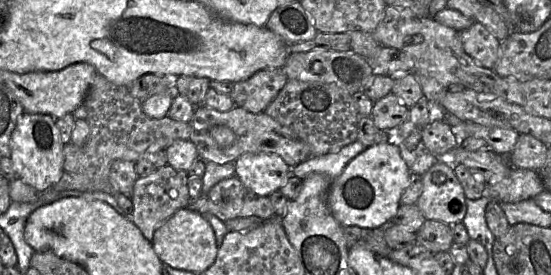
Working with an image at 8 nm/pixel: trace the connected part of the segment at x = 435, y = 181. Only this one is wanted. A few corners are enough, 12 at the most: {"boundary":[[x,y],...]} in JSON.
{"boundary":[[437,162],[422,176],[416,206],[452,226],[467,212],[453,169]]}

